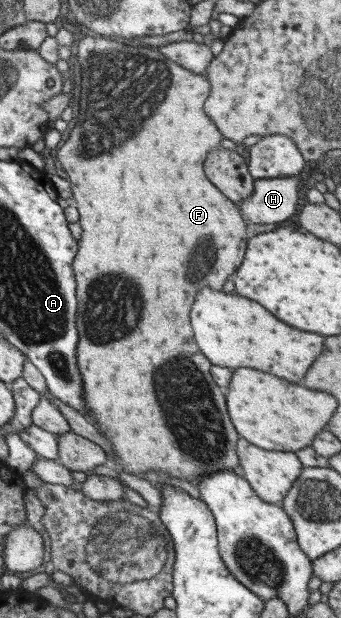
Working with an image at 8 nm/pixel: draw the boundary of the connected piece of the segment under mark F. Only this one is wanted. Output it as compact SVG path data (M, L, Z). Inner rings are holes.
M83 34L77 41L77 60L81 68L81 84L79 84L80 100L77 103L77 119L73 128L63 144L57 148L55 159L59 161L61 170L66 174L70 183L71 202L76 207L79 218L81 235L77 240L77 249L73 256L73 273L77 283L77 313L75 313L75 327L79 333L79 341L75 348L75 359L77 369L83 381L81 388L82 403L84 409L88 410L90 422L97 429L97 432L109 443L109 447L115 453L112 462L107 458L108 464L112 465L118 472L144 479L146 472L160 472L165 476L185 479L185 481L199 480L199 477L215 474L221 470L227 472L237 468L238 460L235 453L235 429L227 419L225 413L225 401L221 389L211 381L209 375L209 361L197 351L195 345L181 345L181 343L193 343L191 339L191 327L189 327L189 309L195 297L195 293L203 287L219 291L227 277L239 267L244 256L246 238L245 223L237 210L237 205L228 201L220 191L217 191L203 175L201 163L211 147L217 148L222 138L221 133L213 121L203 111L203 102L209 94L209 81L206 75L195 75L187 69L183 69L164 57L155 48L145 45L136 45L114 38L108 39L104 36ZM129 285L139 285L141 295L149 295L149 301L129 301Z

